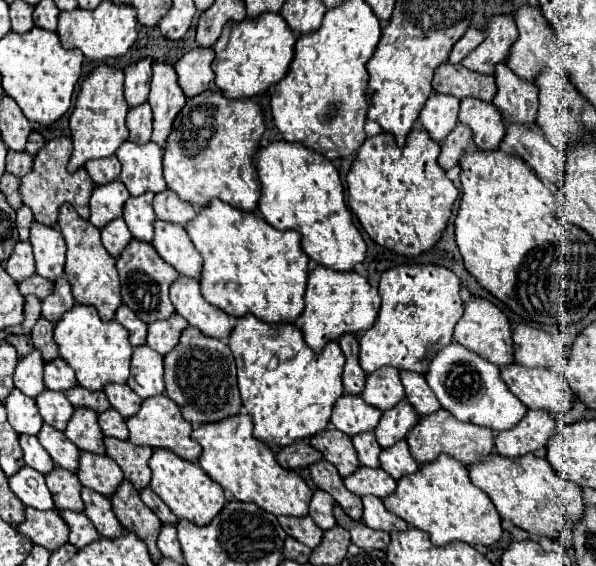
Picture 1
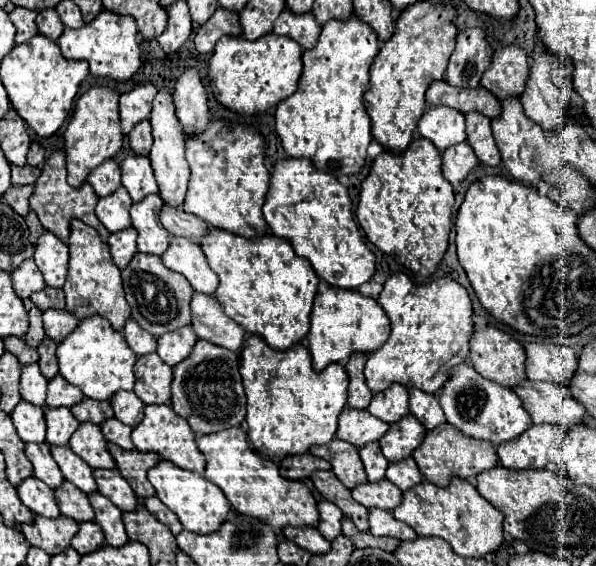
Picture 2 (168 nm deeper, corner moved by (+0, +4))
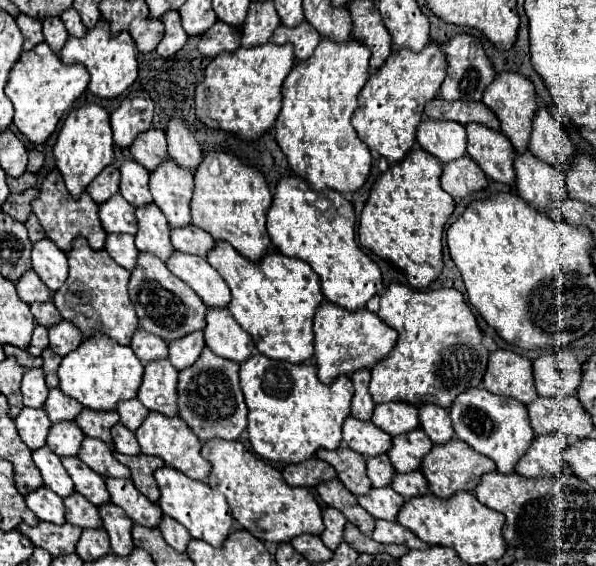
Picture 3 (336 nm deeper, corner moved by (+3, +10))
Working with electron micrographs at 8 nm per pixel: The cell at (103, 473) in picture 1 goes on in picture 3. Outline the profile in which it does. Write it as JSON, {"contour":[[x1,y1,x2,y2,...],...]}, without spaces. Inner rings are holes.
{"contour":[[105,479,107,489,111,493,111,501,119,505,135,523,143,527,159,527,163,513,159,505,151,503,143,493,137,491,133,481,125,479]]}

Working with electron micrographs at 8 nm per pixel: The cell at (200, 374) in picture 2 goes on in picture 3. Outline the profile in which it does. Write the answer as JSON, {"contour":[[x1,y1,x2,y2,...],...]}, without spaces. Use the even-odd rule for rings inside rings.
{"contour":[[205,347,205,353,201,353,191,369,179,371,179,417,201,443,211,439,237,441,247,429,247,405,239,389,239,365,209,353,209,347]]}

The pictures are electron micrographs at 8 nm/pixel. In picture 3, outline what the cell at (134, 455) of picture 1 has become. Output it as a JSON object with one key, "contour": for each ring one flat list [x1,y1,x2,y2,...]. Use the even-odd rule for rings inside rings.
{"contour":[[113,451,113,457,123,463,125,467,129,467,131,471,131,479,135,483,135,487,153,503,159,501,159,487,157,481,153,477,153,473,161,467,165,467,165,461,157,459,157,457,149,457,149,455,137,455,137,457,125,457,117,451]]}

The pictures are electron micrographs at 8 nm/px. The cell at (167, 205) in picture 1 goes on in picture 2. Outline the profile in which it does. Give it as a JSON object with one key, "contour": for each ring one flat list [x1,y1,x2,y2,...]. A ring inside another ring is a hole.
{"contour":[[164,203,160,209,160,221,162,221,164,229,170,231,172,235,200,239,204,233,208,233,208,225,200,217,186,213,180,207,172,207,168,203]]}

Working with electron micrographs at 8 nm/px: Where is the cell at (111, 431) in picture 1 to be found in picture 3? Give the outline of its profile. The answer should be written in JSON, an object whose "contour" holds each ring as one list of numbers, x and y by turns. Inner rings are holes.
{"contour":[[117,423,113,427,113,441,115,441,115,449,119,453,125,453,125,455,139,455,141,449,139,449,139,443,137,443,137,437,133,431,129,431,125,425]]}

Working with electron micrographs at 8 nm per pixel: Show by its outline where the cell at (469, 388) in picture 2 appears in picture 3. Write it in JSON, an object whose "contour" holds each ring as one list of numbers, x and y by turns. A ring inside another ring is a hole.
{"contour":[[483,385,457,397,457,403,453,403,453,409,449,409,449,415,455,437,477,453,493,459,497,463,497,471,505,475,515,473,515,465,531,447,535,437,525,405,517,405,517,401,509,401,509,397,493,397,493,393,489,393]]}

